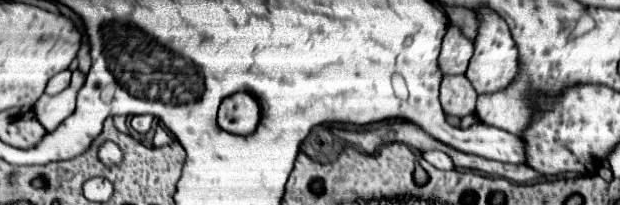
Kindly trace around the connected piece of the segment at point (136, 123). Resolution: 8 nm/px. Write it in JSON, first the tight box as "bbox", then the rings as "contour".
{"bbox":[131,115,153,133],"contour":[[[135,115],[131,119],[131,127],[139,133],[147,133],[151,129],[151,123],[153,123],[153,117],[151,115]]]}

